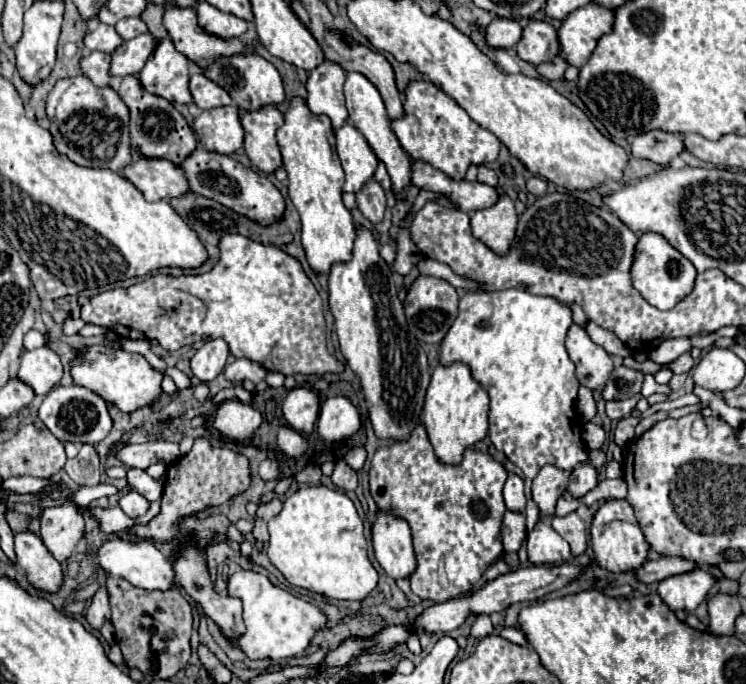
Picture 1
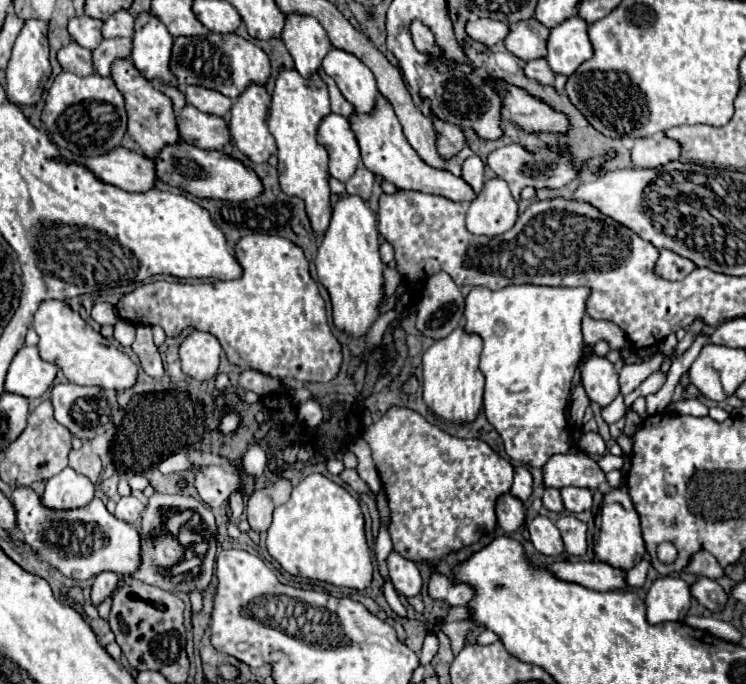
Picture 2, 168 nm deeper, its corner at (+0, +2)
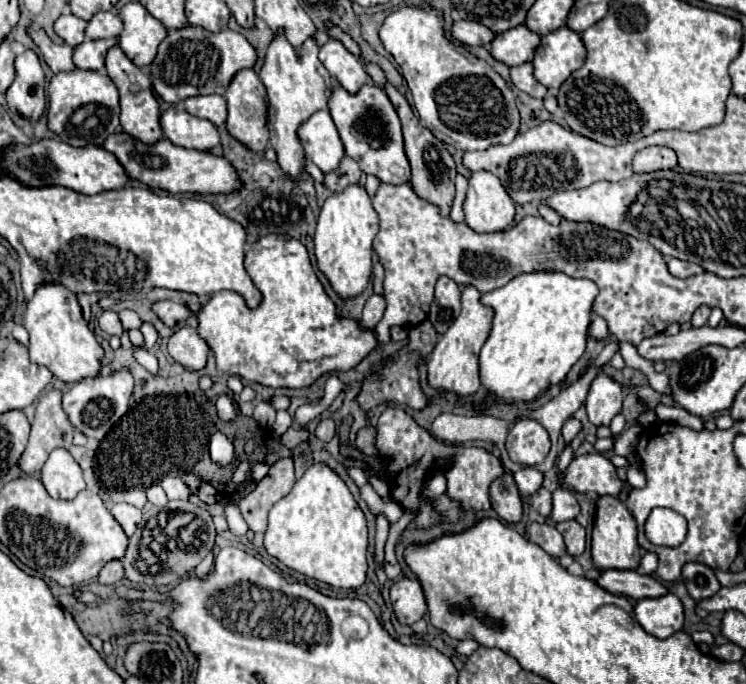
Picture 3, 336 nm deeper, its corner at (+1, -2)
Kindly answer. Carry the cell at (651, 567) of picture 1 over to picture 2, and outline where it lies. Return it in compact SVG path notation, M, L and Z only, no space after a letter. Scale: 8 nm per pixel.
M700 550L698 554L694 554L692 560L690 560L690 564L684 568L684 572L694 574L694 576L702 574L702 576L708 576L708 578L714 578L714 580L718 580L718 578L724 576L724 568L722 568L722 566L718 564L718 560L716 560L710 552L706 552L706 550Z

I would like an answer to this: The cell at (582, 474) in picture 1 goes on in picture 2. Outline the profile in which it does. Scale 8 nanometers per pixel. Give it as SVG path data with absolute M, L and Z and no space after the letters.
M562 488L562 502L568 512L584 512L592 508L592 492L588 488Z

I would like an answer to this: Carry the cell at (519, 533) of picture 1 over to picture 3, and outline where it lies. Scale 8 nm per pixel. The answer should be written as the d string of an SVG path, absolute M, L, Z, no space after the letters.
M509 472L491 484L491 506L497 512L497 516L509 524L521 520L523 500Z

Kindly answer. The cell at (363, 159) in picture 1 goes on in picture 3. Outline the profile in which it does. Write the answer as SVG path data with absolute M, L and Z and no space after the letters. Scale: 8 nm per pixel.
M327 110L315 112L307 122L303 122L299 128L299 138L309 160L315 162L323 174L339 168L341 158L345 156L345 148Z

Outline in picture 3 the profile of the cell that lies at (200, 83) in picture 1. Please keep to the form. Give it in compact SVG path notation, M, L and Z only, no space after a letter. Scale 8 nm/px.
M191 96L183 106L189 114L205 118L215 126L221 126L227 120L227 102L223 96Z

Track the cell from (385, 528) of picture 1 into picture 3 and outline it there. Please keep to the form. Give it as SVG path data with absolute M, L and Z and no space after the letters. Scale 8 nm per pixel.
M397 578L391 586L391 602L401 624L413 624L423 618L427 604L419 580Z

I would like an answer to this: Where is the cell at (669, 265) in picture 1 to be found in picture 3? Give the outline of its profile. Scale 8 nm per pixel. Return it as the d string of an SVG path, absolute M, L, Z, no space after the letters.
M669 258L667 260L667 266L669 266L669 272L675 278L689 278L689 276L695 276L695 274L701 274L703 272L703 268L699 264L683 262L683 260L677 260L677 258Z

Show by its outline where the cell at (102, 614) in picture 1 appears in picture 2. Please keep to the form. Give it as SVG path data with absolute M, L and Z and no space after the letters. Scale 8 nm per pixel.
M102 572L96 576L94 584L92 584L92 604L98 606L116 586L118 582L118 574L116 572Z

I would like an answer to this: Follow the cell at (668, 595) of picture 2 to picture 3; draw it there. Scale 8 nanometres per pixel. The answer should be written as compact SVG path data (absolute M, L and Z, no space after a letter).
M673 592L659 598L645 598L635 606L635 618L651 636L667 638L683 628L683 604Z

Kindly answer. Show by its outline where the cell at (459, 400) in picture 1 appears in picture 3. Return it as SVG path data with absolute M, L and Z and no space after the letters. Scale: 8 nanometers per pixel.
M467 286L461 294L461 304L463 310L459 314L459 318L453 322L453 326L437 340L433 352L427 358L427 382L433 390L439 392L451 392L457 396L473 396L477 394L477 390L481 388L479 382L479 350L485 344L487 336L489 336L489 328L491 328L491 318L493 318L493 310L483 306L479 302L479 292L471 286Z

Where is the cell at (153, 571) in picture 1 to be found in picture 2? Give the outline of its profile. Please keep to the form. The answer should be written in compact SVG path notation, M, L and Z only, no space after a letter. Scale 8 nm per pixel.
M22 486L12 492L12 506L16 512L16 528L20 530L22 542L38 560L54 566L66 578L90 580L104 570L124 576L136 572L140 564L138 530L112 516L98 496L84 508L54 510L44 506L32 488Z

